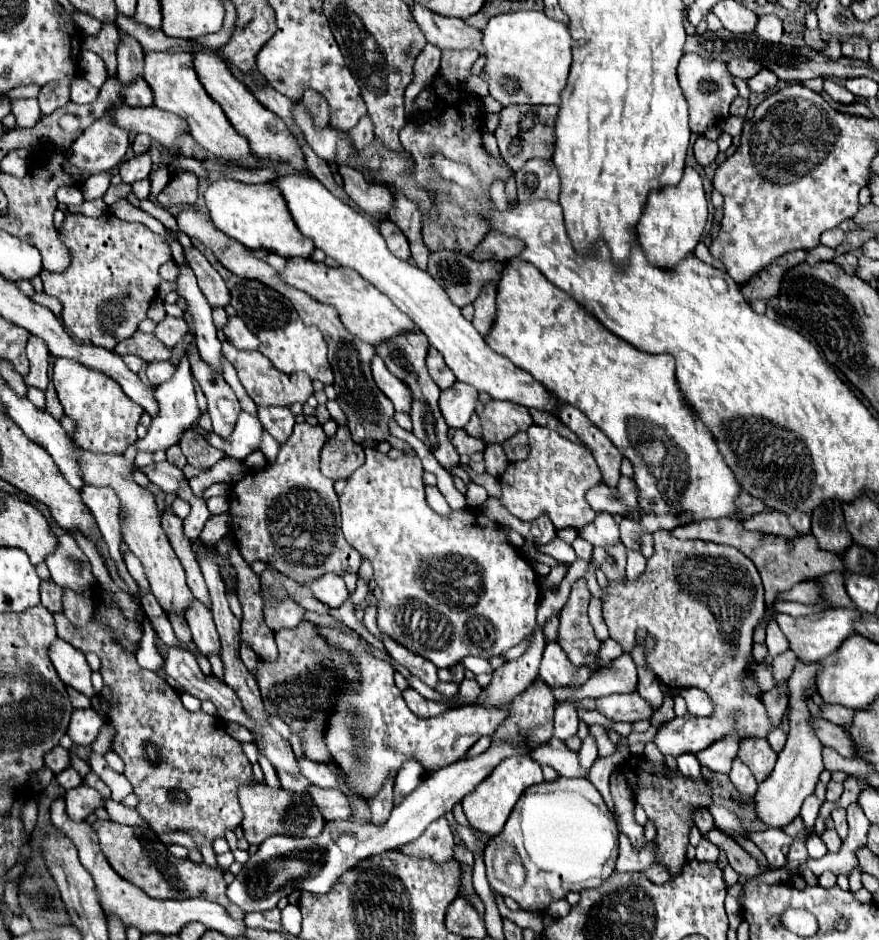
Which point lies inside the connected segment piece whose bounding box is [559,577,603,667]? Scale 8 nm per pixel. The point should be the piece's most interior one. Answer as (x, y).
(576, 636)

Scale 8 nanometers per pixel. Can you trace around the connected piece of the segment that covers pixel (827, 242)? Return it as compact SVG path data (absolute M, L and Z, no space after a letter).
M835 227L835 229L829 229L829 231L825 231L825 233L821 235L821 243L823 243L825 247L835 249L837 245L841 245L843 237L845 237L845 233L843 233L839 227Z

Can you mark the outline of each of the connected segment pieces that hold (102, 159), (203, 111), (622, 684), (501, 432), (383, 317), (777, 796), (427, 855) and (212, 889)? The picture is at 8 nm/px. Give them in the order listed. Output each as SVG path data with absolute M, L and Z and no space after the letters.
M115 107L109 109L105 117L97 119L89 129L85 129L69 149L71 155L67 155L67 161L83 173L103 173L119 165L119 161L125 157L129 139L125 129L119 129L111 123L113 111Z
M147 53L145 55L145 71L143 77L153 91L153 105L183 117L189 125L189 133L193 139L207 149L207 153L217 163L239 163L251 157L249 141L239 135L229 119L225 117L223 109L205 93L201 83L197 81L197 73L193 73L193 57L191 53Z
M629 653L623 657L611 661L611 667L605 669L599 675L593 675L583 689L572 689L570 687L558 687L552 689L553 695L557 701L573 699L579 703L583 699L597 699L605 697L611 693L629 693L637 689L637 671L635 663Z
M489 401L479 413L481 437L485 443L503 443L519 431L527 431L533 425L529 411L511 401Z
M289 257L285 269L279 271L277 275L279 275L287 285L291 285L291 287L307 293L311 299L335 307L335 311L339 313L339 319L341 319L341 323L345 325L345 329L347 329L351 335L355 335L355 337L359 337L361 341L367 341L367 343L371 343L371 345L379 345L381 341L385 341L385 339L389 339L389 337L393 337L393 335L397 335L397 333L405 333L405 331L417 329L417 327L413 327L413 321L411 321L405 313L401 313L401 311L391 303L391 299L389 299L387 295L383 295L383 293L381 293L379 289L375 289L369 281L365 281L355 269L349 269L349 267L327 267L325 263L317 263L317 261L313 261L313 259Z
M797 661L797 667L793 675L787 679L789 685L789 735L787 735L787 745L779 753L777 765L771 771L771 775L759 785L753 801L755 801L755 811L757 817L767 825L775 829L783 829L789 825L797 815L799 809L805 801L815 791L815 783L819 781L819 773L823 771L823 757L821 757L821 741L817 741L813 729L809 727L809 709L807 709L807 697L803 691L809 687L809 683L815 681L817 665L811 663L801 663Z
M441 817L433 821L433 825L429 825L429 829L417 841L411 841L409 845L401 845L397 851L417 859L431 859L433 863L441 865L453 859L453 845L455 843L447 819Z
M95 821L93 829L99 837L101 851L107 857L109 865L125 881L143 889L149 897L157 897L157 899L205 897L207 901L213 901L213 903L219 903L221 907L225 907L225 911L233 919L243 921L245 911L241 907L237 907L233 901L229 901L229 897L225 895L227 883L223 881L223 869L209 867L205 863L196 863L189 859L173 857L149 827L127 827L127 825L119 825L113 821Z

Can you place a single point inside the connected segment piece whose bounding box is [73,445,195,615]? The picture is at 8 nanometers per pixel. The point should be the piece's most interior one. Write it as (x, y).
(142, 531)

